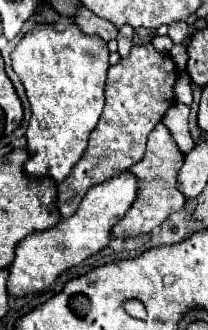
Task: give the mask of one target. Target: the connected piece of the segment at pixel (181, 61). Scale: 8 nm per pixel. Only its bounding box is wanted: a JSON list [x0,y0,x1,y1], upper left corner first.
[169,44,188,71]

